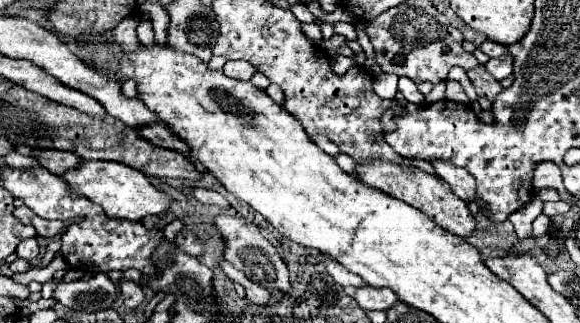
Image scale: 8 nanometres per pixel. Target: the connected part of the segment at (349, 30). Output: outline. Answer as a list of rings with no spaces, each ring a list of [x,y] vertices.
[[[335,23],[335,33],[337,33],[337,35],[343,35],[343,37],[349,39],[349,41],[355,41],[355,39],[357,39],[355,25],[351,25],[351,23]]]

